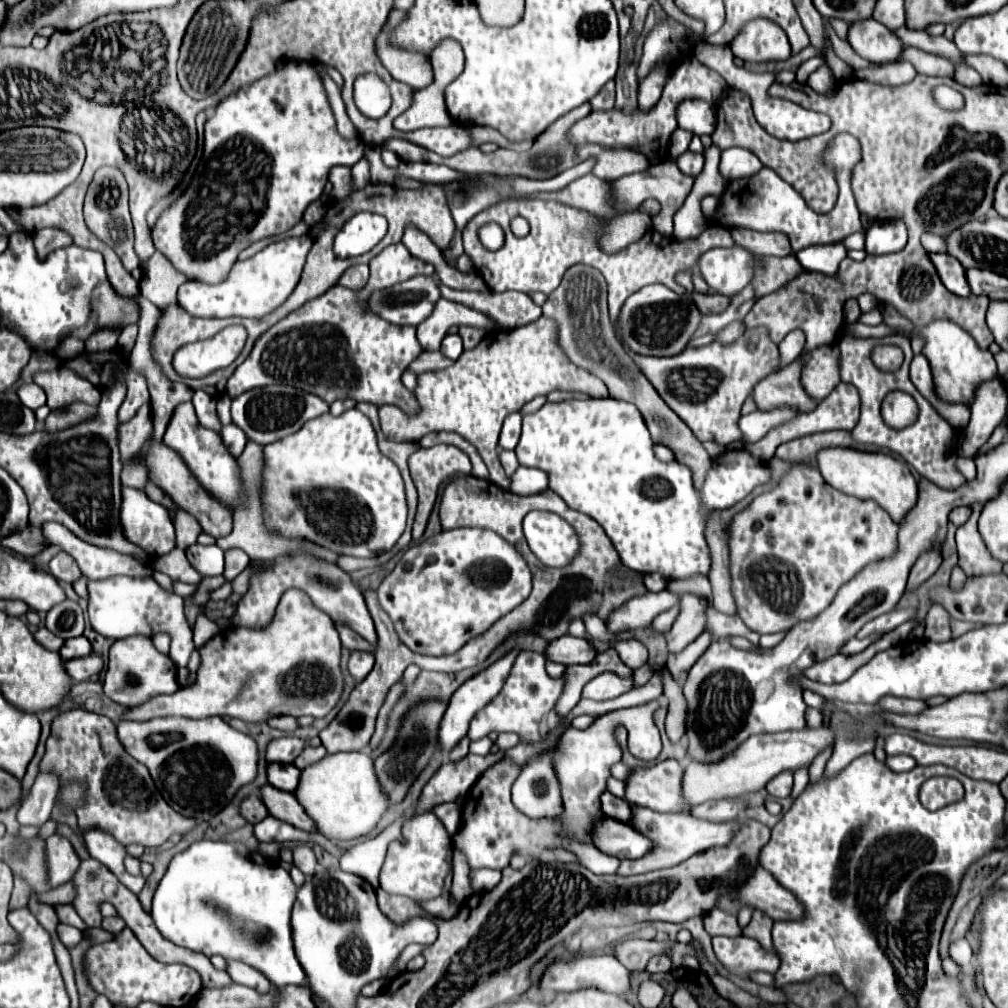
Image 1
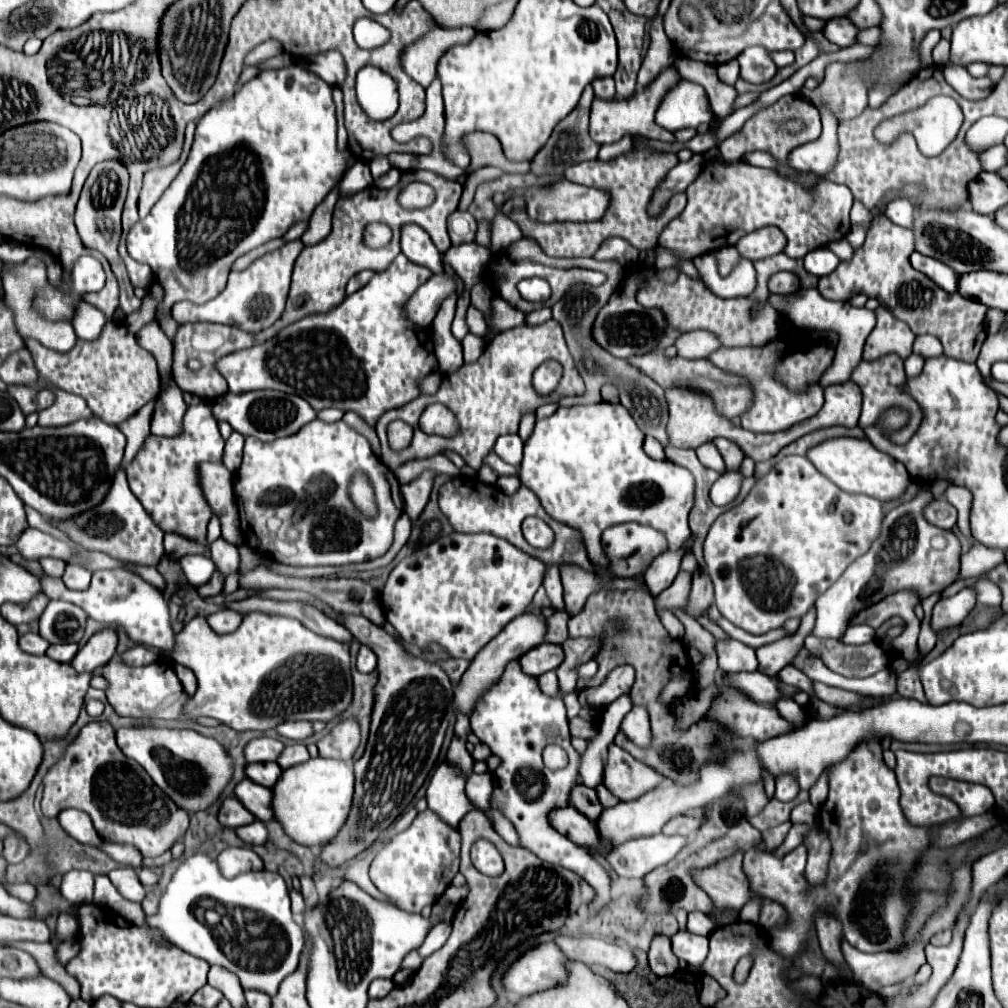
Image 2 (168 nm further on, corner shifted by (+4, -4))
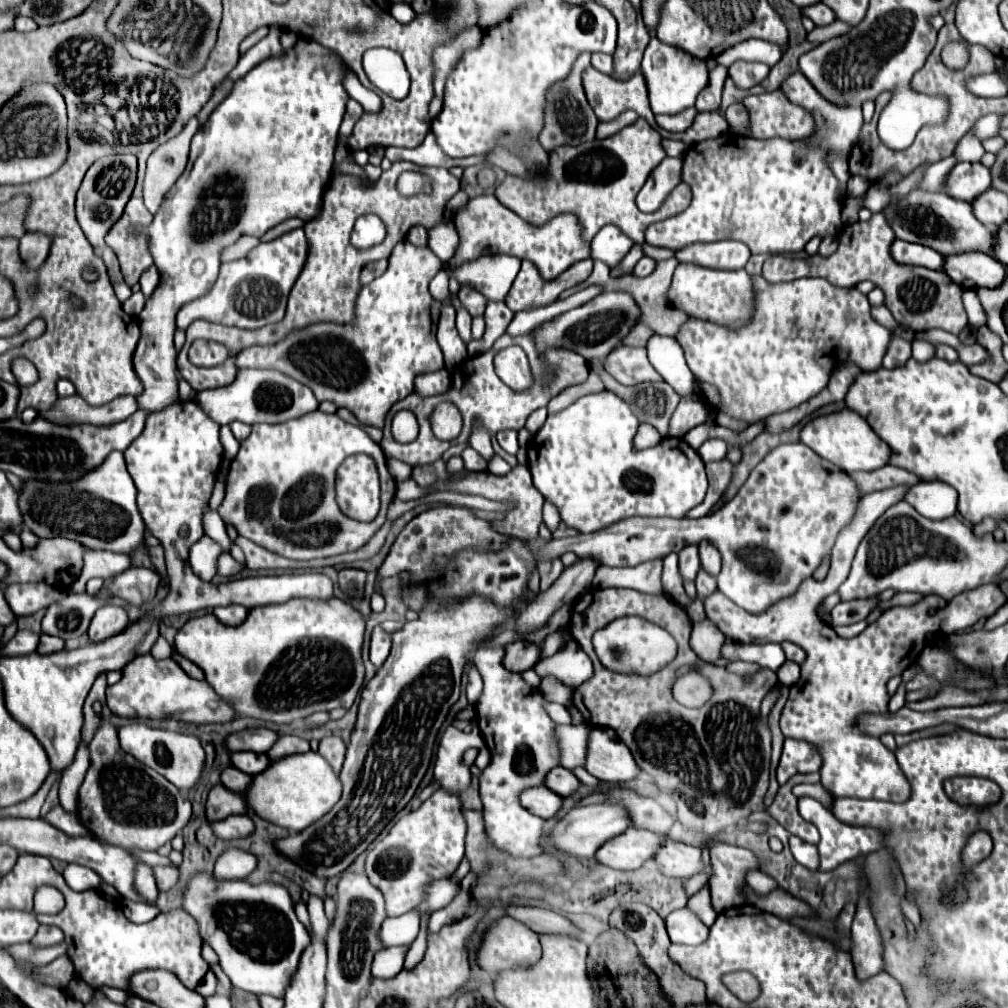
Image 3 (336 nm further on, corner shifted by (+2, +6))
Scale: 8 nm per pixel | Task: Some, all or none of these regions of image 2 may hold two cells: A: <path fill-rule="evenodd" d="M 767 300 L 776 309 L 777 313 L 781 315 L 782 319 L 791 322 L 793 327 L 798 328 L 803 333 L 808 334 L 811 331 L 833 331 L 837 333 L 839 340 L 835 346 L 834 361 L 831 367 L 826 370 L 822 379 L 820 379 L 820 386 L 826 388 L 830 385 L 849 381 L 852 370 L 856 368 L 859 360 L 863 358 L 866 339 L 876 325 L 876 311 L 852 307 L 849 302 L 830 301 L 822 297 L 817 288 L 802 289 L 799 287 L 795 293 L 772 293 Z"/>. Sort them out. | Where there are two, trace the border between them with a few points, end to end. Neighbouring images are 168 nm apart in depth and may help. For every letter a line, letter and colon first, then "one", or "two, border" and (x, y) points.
A: one

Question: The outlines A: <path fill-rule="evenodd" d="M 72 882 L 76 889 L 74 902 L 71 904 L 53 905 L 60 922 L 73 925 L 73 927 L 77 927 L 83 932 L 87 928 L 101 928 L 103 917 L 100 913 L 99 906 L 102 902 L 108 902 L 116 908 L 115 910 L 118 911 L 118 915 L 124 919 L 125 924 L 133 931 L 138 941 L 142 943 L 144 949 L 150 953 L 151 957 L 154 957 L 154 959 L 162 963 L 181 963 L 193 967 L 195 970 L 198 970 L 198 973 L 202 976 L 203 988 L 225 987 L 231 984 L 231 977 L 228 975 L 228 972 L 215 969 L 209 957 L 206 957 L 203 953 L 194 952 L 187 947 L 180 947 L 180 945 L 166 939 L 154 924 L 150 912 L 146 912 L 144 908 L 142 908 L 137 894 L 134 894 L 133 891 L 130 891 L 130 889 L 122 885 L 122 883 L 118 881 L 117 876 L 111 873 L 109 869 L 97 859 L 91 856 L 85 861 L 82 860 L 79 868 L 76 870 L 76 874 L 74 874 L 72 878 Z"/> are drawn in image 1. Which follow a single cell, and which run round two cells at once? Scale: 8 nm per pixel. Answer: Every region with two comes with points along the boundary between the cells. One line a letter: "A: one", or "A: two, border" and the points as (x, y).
A: two, border (70, 904), (78, 915), (87, 927)

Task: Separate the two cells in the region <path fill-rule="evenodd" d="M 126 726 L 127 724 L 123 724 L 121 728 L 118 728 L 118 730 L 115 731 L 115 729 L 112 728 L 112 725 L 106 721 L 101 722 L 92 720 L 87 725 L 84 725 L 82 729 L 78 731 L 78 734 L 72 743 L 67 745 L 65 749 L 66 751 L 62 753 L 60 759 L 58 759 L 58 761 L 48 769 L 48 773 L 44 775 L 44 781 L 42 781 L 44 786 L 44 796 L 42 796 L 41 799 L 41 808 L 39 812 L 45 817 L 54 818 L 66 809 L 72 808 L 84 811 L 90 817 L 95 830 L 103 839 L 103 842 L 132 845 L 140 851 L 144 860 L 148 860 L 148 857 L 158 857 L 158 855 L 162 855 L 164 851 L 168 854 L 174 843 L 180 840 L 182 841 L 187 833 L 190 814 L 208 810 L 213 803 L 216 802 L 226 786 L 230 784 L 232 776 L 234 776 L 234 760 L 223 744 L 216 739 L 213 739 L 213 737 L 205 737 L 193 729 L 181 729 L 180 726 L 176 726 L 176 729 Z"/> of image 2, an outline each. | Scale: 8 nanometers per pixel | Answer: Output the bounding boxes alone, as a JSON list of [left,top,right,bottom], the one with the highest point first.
[[40,720,189,860],[115,727,234,813]]

